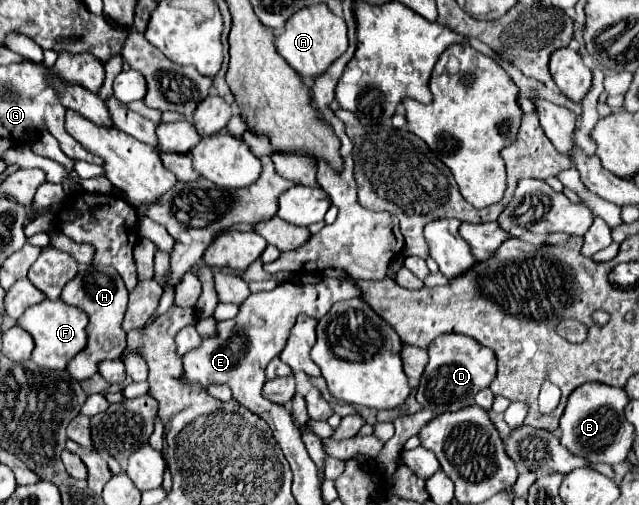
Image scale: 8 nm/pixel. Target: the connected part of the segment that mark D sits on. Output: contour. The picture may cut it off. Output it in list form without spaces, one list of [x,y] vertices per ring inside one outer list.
[[[442,334],[428,348],[428,366],[420,378],[420,386],[416,390],[416,400],[430,408],[432,412],[454,412],[474,404],[474,396],[488,388],[492,378],[496,376],[496,356],[492,350],[472,342],[472,338],[464,338],[458,334]]]

